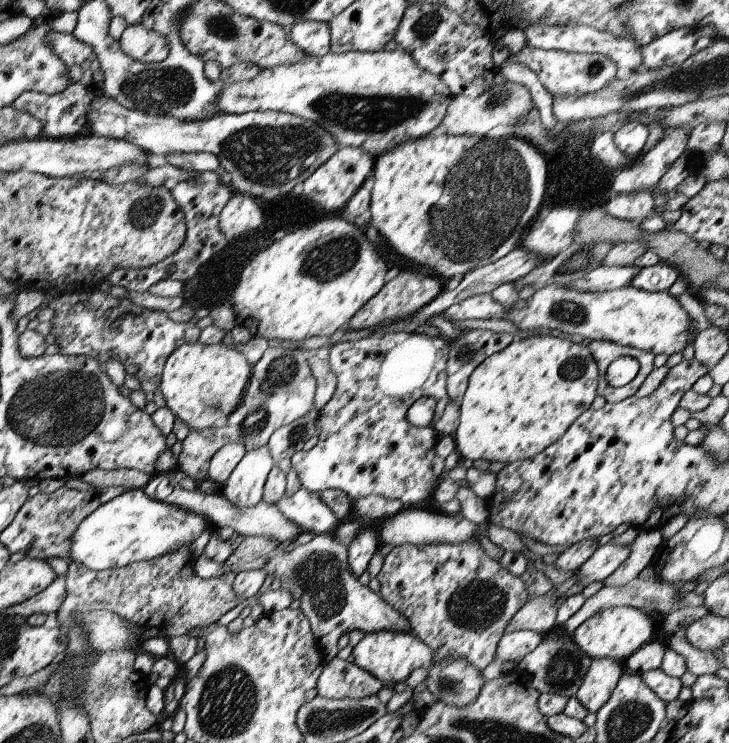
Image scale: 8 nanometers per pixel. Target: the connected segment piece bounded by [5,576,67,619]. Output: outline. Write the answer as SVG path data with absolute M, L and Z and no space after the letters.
M57 576L56 580L36 596L6 610L8 616L22 616L27 619L34 614L56 614L66 600L67 576Z

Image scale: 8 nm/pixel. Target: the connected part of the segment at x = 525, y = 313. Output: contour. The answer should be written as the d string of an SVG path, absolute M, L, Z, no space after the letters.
M549 284L532 294L530 300L518 299L510 310L504 310L504 306L500 304L491 294L482 294L482 296L473 296L472 298L463 300L458 304L454 304L448 308L444 314L441 314L451 322L462 322L462 320L510 320L514 326L520 330L538 330L538 328L548 328L548 330L556 331L560 335L566 337L570 334L580 334L582 338L590 340L610 341L620 346L629 346L637 349L652 352L652 354L665 354L672 356L676 352L682 352L690 341L694 342L696 336L692 337L692 319L690 315L677 297L672 296L667 291L648 292L634 288L633 286L622 287L606 292L580 292L580 290L572 290L566 288L566 285Z

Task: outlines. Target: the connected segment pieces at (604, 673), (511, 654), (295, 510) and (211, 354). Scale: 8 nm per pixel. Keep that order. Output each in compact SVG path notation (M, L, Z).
M611 658L593 659L590 670L585 674L582 686L576 693L580 704L588 712L596 714L610 700L624 669L624 665Z
M519 630L504 634L499 640L494 658L500 661L519 662L529 652L536 650L543 637L541 633L531 630Z
M302 487L292 496L284 493L275 505L288 520L296 522L302 532L315 532L316 535L330 533L340 522L322 501L320 493Z
M181 344L164 365L160 377L159 392L162 392L166 406L189 428L204 430L217 427L225 422L236 410L242 400L245 388L252 374L252 365L248 364L244 354L234 346L218 344Z

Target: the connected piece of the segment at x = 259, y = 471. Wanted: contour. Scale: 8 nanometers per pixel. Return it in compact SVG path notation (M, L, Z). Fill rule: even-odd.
M267 446L256 447L250 452L245 452L244 458L238 462L238 466L232 470L232 474L226 479L226 486L219 491L236 508L252 508L262 500L264 484L274 465L275 462L272 460Z

